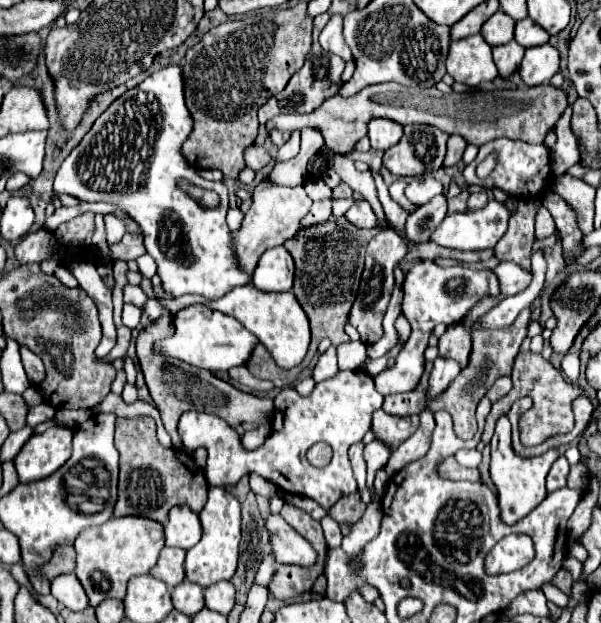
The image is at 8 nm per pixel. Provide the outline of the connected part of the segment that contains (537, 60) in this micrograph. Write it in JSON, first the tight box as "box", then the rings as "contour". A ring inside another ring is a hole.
{"box":[518,44,560,86],"contour":[[[550,44],[528,48],[524,54],[524,60],[520,62],[518,74],[524,84],[536,86],[546,84],[550,78],[560,70],[560,56],[558,50]]]}

